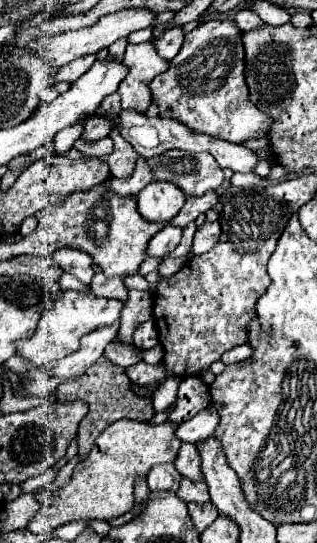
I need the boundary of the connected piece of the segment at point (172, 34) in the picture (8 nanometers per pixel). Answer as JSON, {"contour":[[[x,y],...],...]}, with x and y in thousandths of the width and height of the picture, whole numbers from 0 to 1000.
{"contour":[[[558,46],[558,50],[521,53],[514,64],[483,76],[483,83],[489,83],[495,98],[502,98],[514,109],[539,112],[539,109],[558,101],[558,94],[571,90],[577,72],[584,72],[584,57],[577,57],[571,46]]]}

